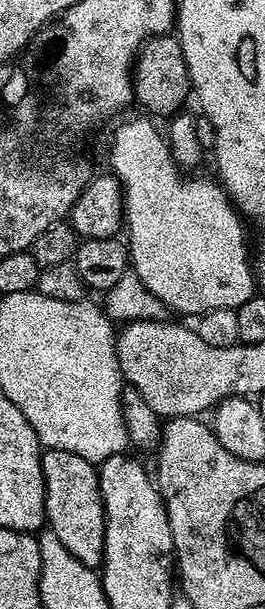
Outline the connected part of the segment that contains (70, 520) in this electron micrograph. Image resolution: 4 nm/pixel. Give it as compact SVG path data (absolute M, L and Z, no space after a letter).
M44 449L40 458L44 476L44 516L47 528L86 567L96 569L104 560L104 500L100 494L100 474L93 462L71 451Z

